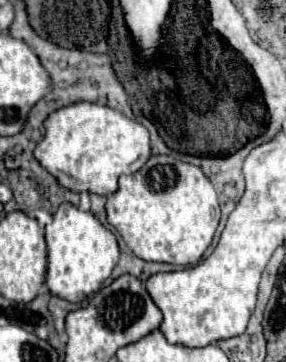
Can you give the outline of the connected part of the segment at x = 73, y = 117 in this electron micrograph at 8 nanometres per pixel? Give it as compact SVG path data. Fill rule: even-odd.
M78 101L78 103L72 103L68 107L62 107L62 109L50 113L48 119L44 121L44 125L46 125L46 137L38 143L34 155L40 161L40 165L46 171L50 171L60 181L60 185L64 185L70 191L78 191L78 193L88 191L88 193L96 193L96 195L110 195L118 189L118 177L122 173L138 171L140 167L144 167L148 157L152 155L148 129L142 123L128 119L126 115L122 115L120 111L116 111L108 105Z

